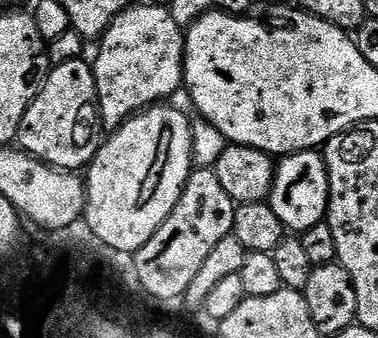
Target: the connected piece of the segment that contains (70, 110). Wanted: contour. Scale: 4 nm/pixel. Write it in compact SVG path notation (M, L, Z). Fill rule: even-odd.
M88 59L56 65L31 106L23 114L16 143L22 152L53 168L85 170L93 163L103 143L101 107L97 104L97 83Z

